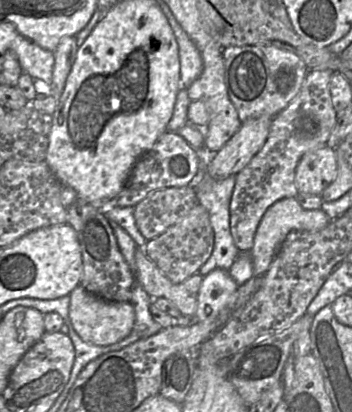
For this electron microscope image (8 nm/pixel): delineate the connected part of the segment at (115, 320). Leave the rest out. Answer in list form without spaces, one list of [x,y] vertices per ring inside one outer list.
[[[80,284],[69,295],[69,318],[74,330],[84,342],[98,346],[112,345],[132,332],[136,313],[131,302],[106,301],[90,293]]]

